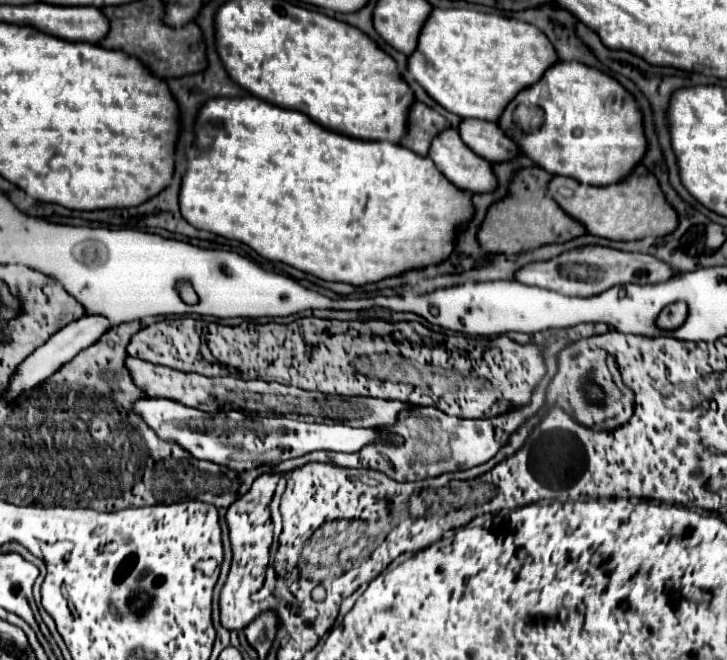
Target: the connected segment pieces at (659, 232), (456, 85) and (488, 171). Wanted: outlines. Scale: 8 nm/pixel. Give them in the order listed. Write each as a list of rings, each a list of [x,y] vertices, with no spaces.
[[[636,166],[628,180],[614,186],[588,186],[566,176],[554,176],[550,182],[550,196],[560,204],[560,208],[572,218],[578,218],[590,234],[608,240],[644,240],[672,234],[674,228],[678,228],[678,214],[662,192],[660,222],[660,192],[662,190],[656,176],[644,166]]]
[[[434,8],[416,52],[408,58],[408,70],[448,112],[496,122],[508,102],[520,90],[536,84],[556,62],[558,54],[546,34],[528,22],[468,8]]]
[[[456,128],[444,130],[440,136],[434,138],[430,158],[434,160],[438,170],[460,190],[484,194],[492,192],[498,186],[492,164],[474,154],[462,142]]]

